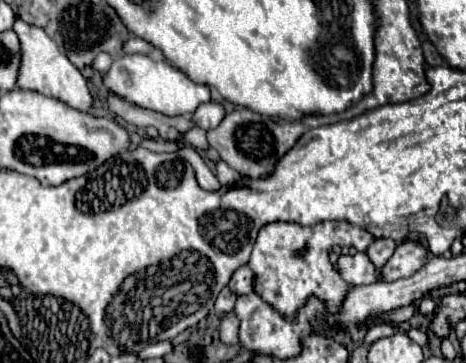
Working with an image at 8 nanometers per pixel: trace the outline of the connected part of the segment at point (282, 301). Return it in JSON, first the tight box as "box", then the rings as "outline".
{"box":[248,221,374,321],"outline":[[[284,221],[268,223],[260,229],[248,261],[250,269],[254,271],[254,291],[288,321],[296,317],[310,297],[318,297],[324,303],[324,311],[328,315],[336,315],[340,313],[346,295],[352,291],[352,285],[346,283],[332,267],[330,249],[356,247],[356,251],[366,253],[372,243],[374,237],[366,229],[348,221],[320,221],[310,227]]]}

